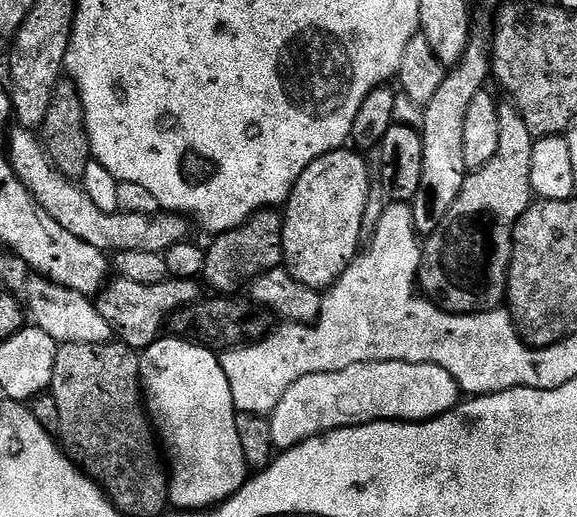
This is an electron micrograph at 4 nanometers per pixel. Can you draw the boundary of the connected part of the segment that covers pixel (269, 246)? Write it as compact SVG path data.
M263 208L261 212L253 212L239 228L227 232L217 233L214 240L206 248L206 271L204 280L207 280L218 294L238 294L247 287L261 272L267 272L279 267L283 263L282 247L284 234L282 233L281 211L272 208Z

